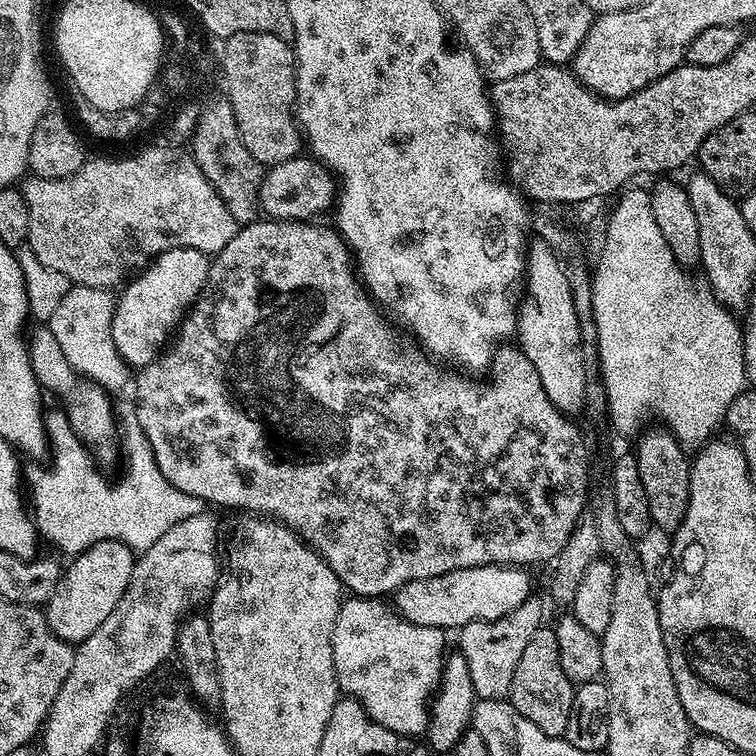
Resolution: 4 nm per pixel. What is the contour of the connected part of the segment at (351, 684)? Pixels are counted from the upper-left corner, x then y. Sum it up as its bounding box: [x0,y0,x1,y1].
[332,598,446,738]

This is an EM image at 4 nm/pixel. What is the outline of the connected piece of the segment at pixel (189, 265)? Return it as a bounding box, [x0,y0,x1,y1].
[112,248,209,370]

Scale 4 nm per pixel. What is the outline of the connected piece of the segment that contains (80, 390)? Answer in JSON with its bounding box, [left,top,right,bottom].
[26,324,118,453]

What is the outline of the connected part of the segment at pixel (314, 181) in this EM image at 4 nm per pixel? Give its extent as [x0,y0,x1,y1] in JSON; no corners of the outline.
[260,154,338,220]

